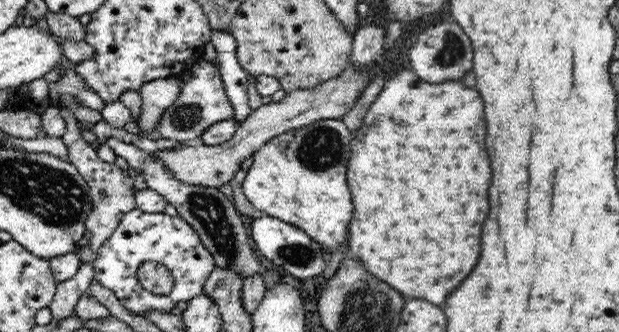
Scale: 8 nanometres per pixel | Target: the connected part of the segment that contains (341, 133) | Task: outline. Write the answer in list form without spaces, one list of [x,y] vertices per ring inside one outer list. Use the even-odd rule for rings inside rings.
[[[342,119],[311,122],[273,137],[252,153],[253,164],[242,183],[244,194],[264,215],[299,227],[325,246],[324,255],[330,255],[342,243],[347,243],[348,227],[353,220],[346,178],[352,137]]]

